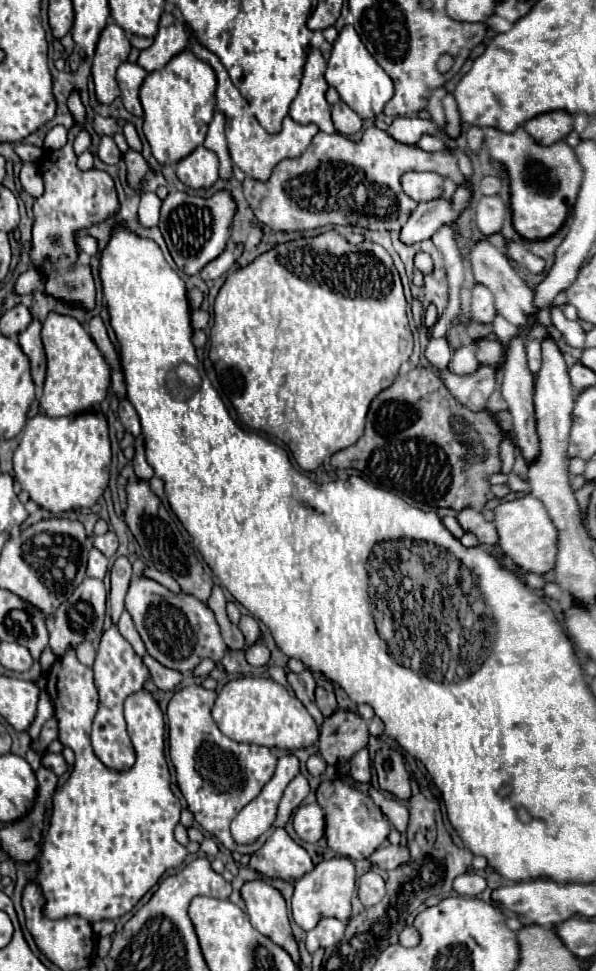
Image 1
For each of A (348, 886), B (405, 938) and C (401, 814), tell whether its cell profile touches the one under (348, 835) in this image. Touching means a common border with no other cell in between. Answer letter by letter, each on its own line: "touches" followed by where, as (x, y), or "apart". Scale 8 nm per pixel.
A: touches (343, 856)
B: apart
C: touches (380, 808)

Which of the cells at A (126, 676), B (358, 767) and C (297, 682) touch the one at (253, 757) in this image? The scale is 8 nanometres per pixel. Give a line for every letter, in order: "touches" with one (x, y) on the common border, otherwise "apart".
A: apart
B: apart
C: apart

